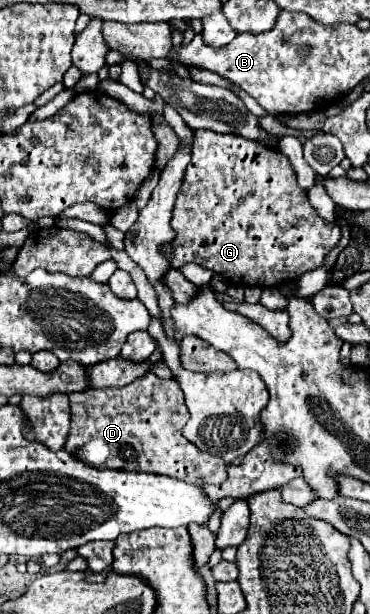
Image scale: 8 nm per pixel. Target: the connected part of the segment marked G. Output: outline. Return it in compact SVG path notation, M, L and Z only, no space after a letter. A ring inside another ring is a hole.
M197 129L193 137L191 163L187 165L171 219L171 227L177 233L171 247L171 265L179 269L181 265L193 261L235 285L275 287L289 283L305 271L319 267L325 261L325 255L337 245L341 237L339 225L325 223L335 221L333 211L335 203L323 187L311 187L305 193L297 185L297 175L281 151L267 149L263 143L241 135Z

